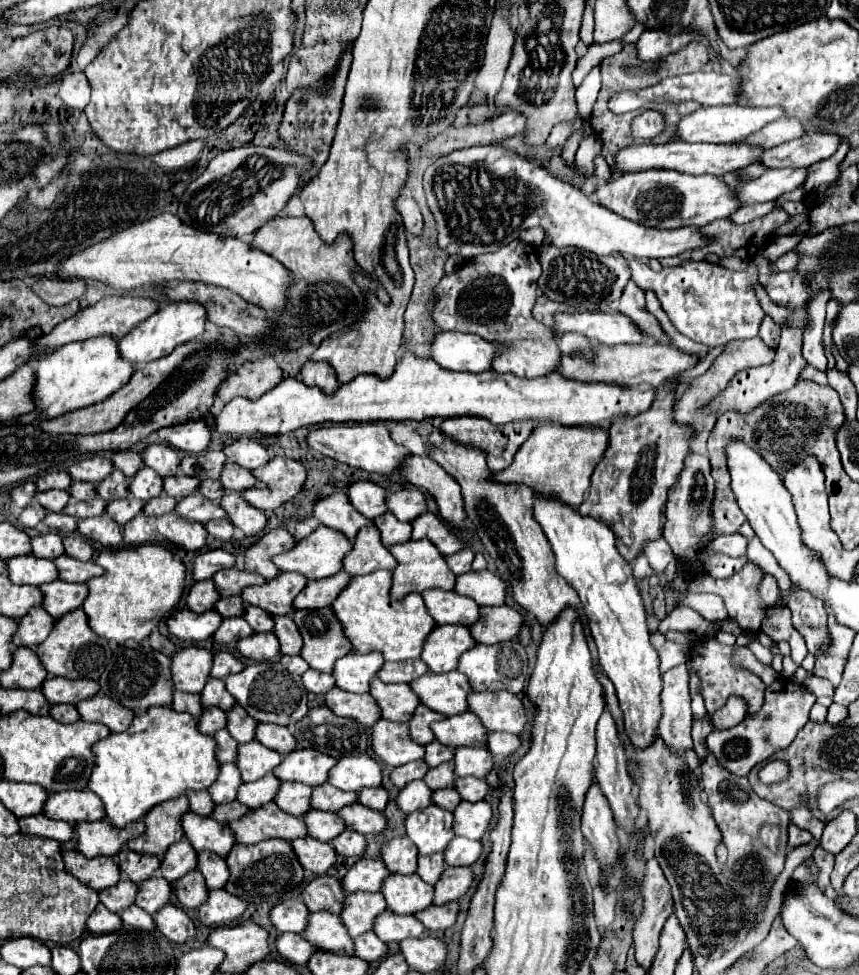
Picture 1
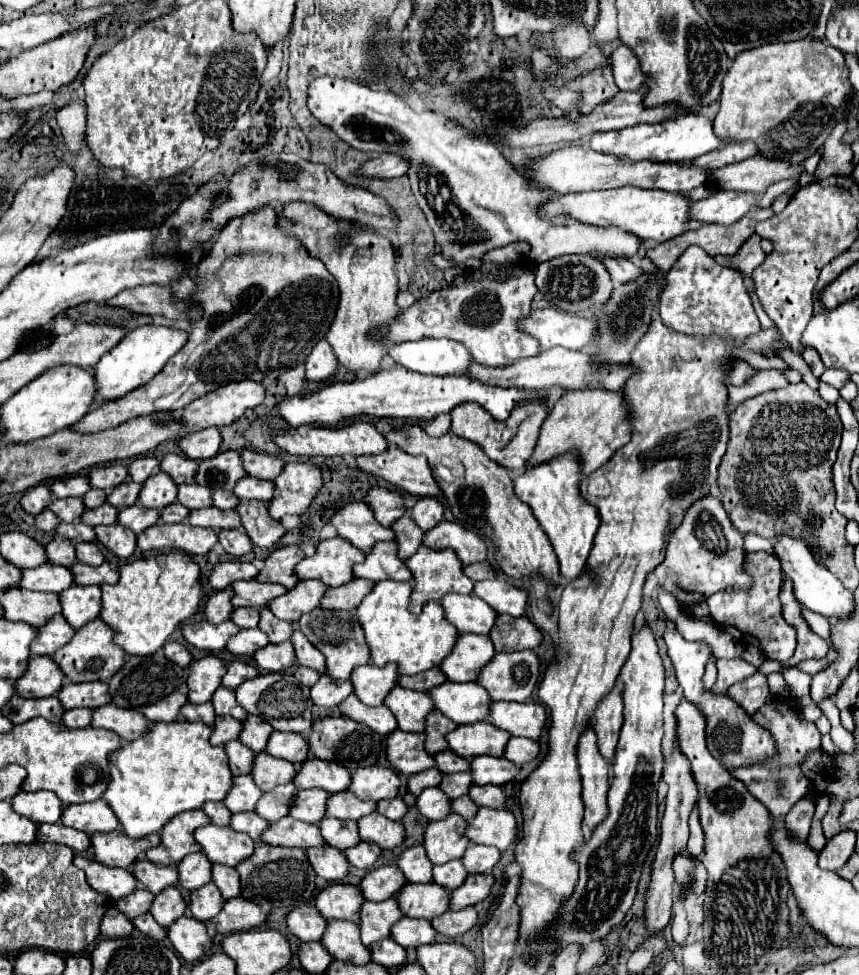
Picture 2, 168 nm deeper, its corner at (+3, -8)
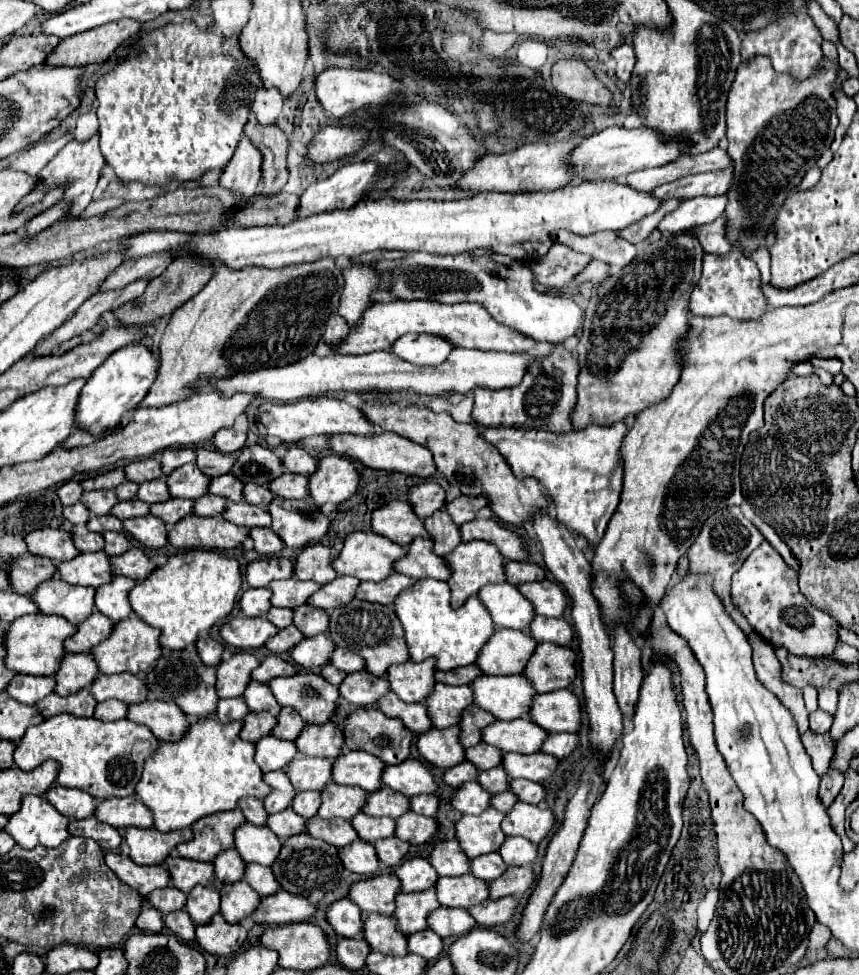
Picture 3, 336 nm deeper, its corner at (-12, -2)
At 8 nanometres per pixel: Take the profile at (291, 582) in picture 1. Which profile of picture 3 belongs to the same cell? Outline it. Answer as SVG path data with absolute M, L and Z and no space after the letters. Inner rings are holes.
M338 576L334 582L324 584L316 594L312 594L312 598L308 598L308 604L322 610L334 610L336 606L344 606L354 598L358 584L358 578Z

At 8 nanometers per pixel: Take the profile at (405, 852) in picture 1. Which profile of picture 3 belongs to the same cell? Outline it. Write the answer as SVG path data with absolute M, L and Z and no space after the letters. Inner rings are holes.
M446 840L434 846L428 862L432 864L434 870L438 870L440 876L462 876L468 872L468 864L470 864L470 860L460 850L456 840Z

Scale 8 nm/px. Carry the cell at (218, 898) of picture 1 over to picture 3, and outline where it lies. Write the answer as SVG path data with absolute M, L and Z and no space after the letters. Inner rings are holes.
M284 890L266 896L260 900L260 906L252 916L248 916L254 924L290 924L304 922L316 912L314 904L310 904L304 896L294 896Z

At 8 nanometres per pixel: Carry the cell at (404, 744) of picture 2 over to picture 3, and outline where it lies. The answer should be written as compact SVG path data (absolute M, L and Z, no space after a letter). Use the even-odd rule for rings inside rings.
M458 726L444 730L430 728L418 736L416 748L418 754L436 768L452 768L464 760L464 748L458 742Z

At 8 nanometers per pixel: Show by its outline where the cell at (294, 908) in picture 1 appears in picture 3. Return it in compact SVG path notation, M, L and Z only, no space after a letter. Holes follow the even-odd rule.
M348 898L336 900L326 910L326 922L334 928L336 936L354 938L362 930L362 912Z

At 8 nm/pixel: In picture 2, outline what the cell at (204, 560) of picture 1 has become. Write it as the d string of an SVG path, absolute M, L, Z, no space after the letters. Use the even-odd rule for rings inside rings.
M241 560L219 562L213 568L211 576L209 576L209 584L215 590L225 590L233 582L237 582L237 580L253 580L253 578L257 578L257 574L259 574L259 570L251 562L241 562Z

